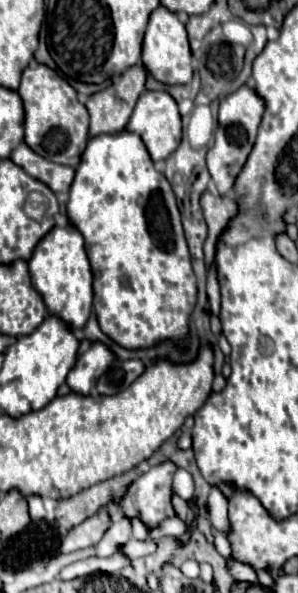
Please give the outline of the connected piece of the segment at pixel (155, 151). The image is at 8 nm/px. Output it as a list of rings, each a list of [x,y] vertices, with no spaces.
[[[147,90],[139,96],[131,120],[127,124],[129,132],[135,132],[143,138],[153,162],[167,158],[181,142],[181,114],[175,98],[165,90]]]

